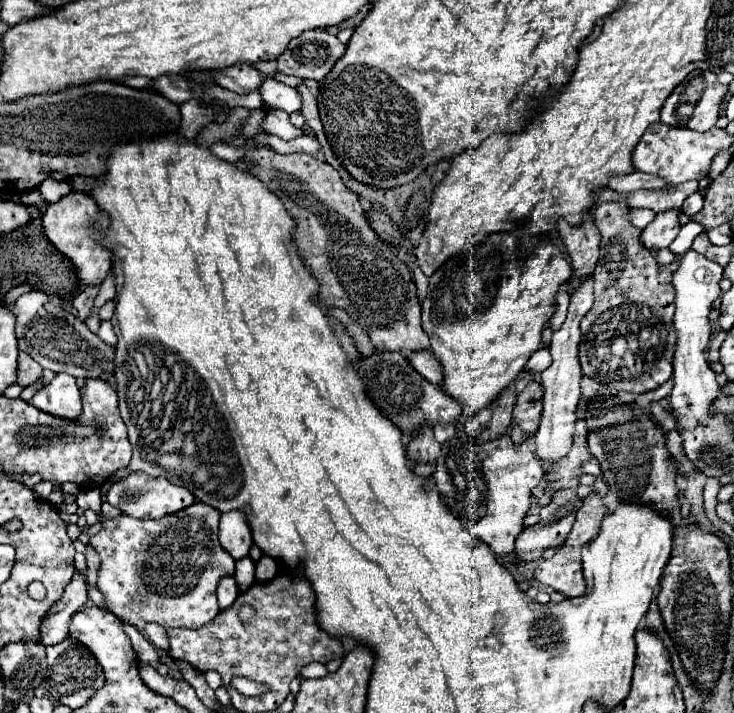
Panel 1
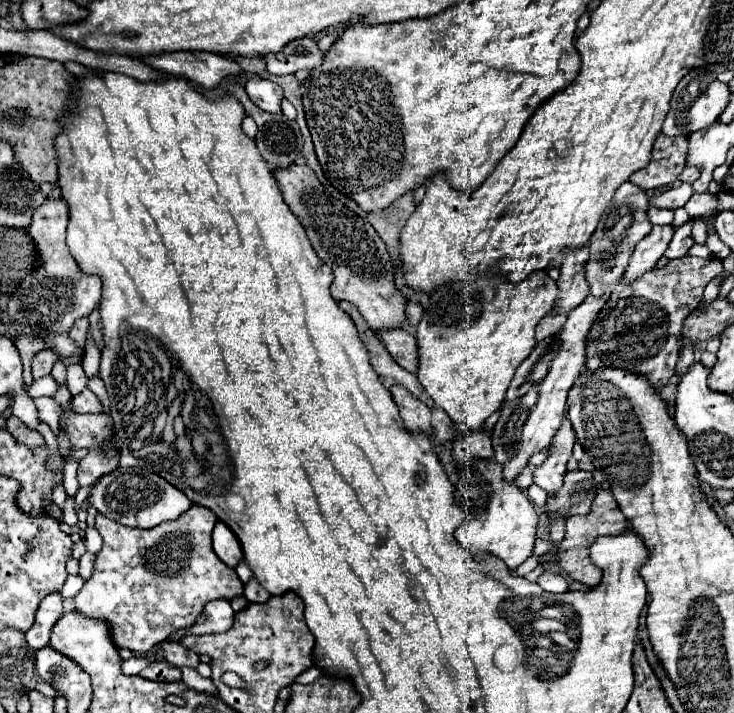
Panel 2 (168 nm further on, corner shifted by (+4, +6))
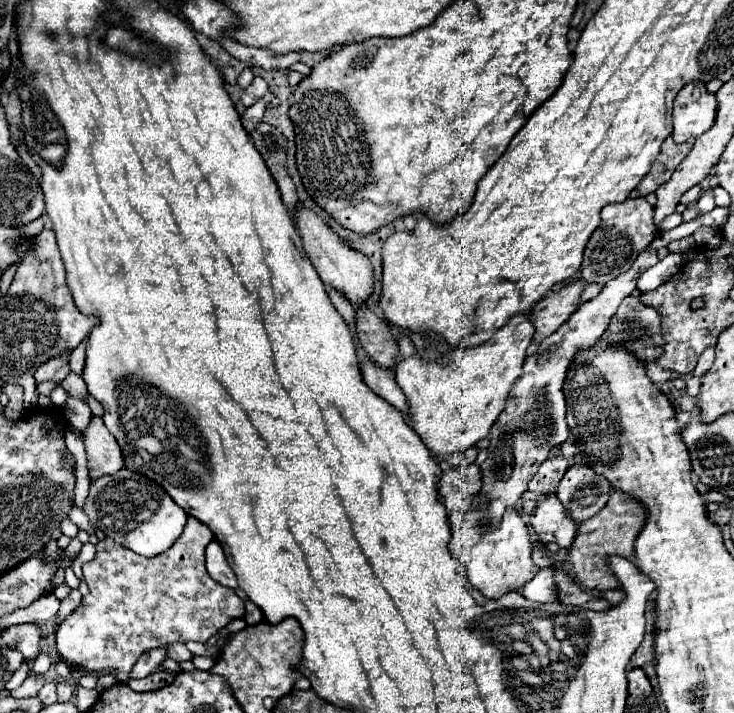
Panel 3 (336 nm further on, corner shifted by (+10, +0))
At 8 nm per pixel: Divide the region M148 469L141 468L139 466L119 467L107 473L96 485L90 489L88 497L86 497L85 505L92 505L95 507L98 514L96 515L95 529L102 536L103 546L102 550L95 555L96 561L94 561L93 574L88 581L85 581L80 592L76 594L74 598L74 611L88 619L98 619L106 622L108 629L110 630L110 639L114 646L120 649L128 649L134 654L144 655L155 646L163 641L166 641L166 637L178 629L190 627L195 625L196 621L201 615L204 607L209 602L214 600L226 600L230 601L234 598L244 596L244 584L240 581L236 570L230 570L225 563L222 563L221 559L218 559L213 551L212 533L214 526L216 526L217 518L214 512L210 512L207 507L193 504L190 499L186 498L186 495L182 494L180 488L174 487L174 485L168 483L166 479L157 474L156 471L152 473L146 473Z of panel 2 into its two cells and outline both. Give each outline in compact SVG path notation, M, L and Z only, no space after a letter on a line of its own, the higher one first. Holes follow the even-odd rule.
M139 466L119 467L107 473L96 485L90 489L88 497L86 497L85 505L95 507L98 514L105 515L107 519L120 523L120 525L139 530L153 530L156 526L161 526L161 523L174 522L181 518L192 507L192 501L182 494L180 488L168 483L166 479L157 474L156 471L146 473L148 469Z
M192 504L181 518L174 522L161 523L153 530L125 527L96 515L95 529L102 536L102 550L95 555L93 574L85 581L74 598L74 611L88 619L106 622L114 646L144 655L178 629L195 625L204 607L214 600L230 601L244 596L244 584L236 570L230 570L213 551L212 533L217 518L207 507Z

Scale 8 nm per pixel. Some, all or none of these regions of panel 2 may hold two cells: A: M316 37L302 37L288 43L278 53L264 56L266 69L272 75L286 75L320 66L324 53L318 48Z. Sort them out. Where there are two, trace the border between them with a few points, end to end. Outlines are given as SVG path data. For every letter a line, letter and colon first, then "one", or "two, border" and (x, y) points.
A: one

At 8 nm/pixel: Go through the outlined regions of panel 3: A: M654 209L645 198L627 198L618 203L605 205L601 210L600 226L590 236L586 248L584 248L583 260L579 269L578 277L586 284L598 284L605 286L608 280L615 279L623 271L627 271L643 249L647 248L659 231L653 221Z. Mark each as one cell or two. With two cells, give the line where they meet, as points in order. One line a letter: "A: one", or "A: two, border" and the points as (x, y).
A: one

